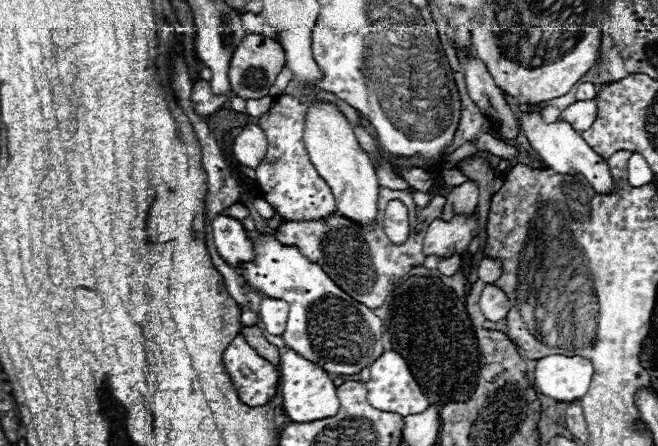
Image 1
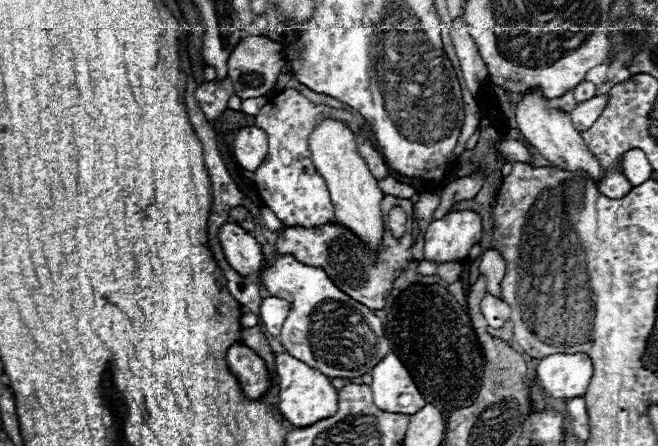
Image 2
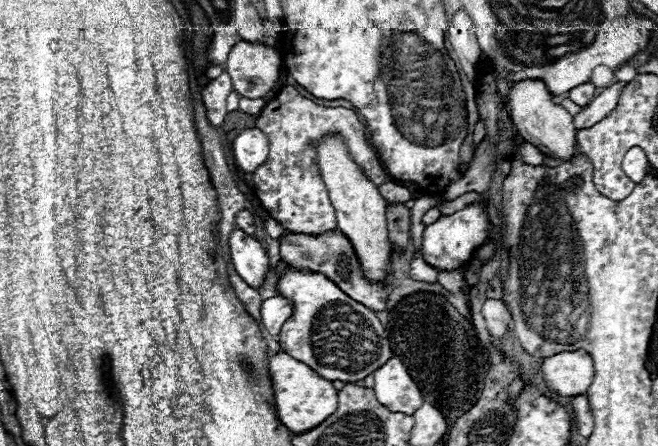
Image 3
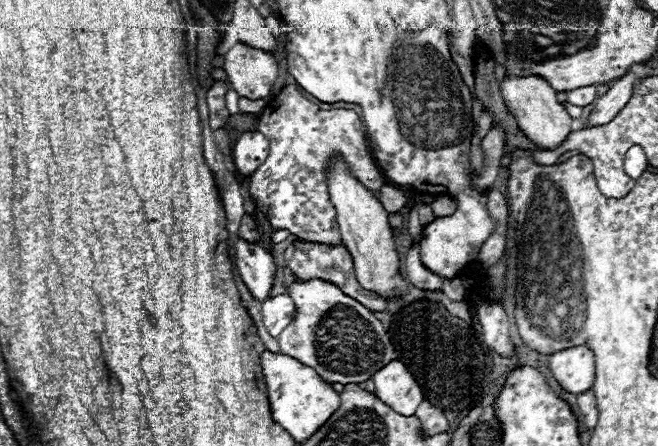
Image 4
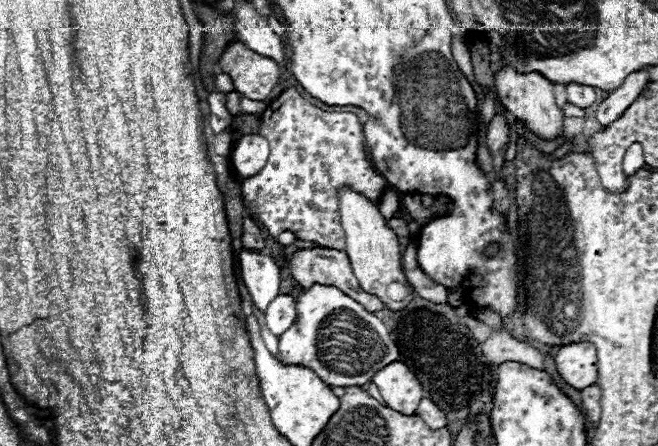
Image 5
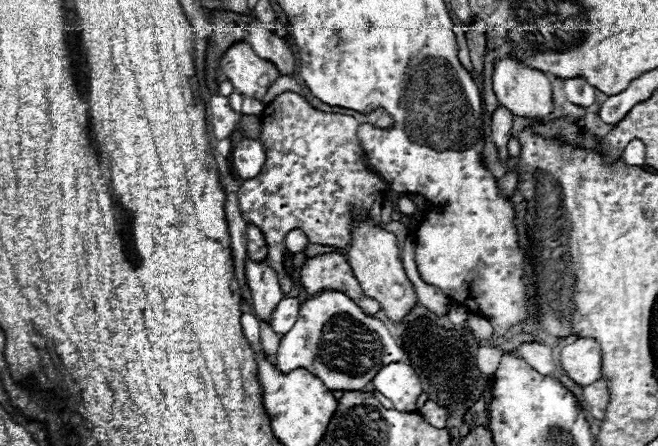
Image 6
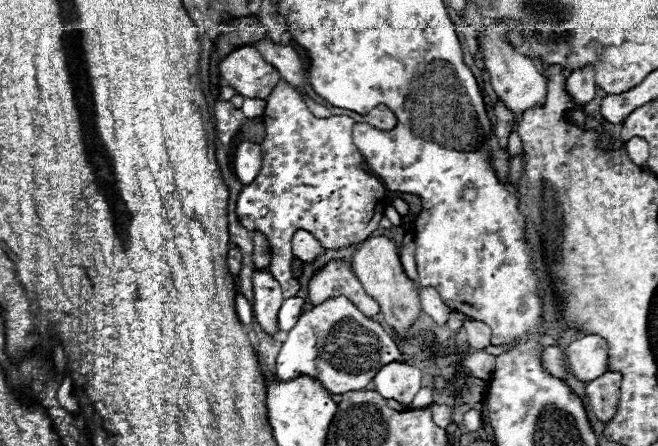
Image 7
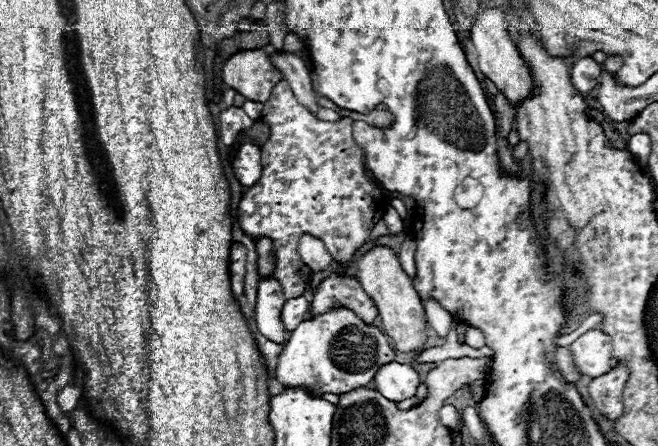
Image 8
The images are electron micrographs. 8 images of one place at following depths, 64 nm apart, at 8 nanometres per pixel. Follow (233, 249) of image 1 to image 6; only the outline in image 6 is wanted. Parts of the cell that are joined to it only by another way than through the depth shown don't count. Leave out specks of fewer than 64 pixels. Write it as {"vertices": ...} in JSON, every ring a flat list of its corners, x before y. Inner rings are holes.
{"vertices":[[248,260,246,280,248,280,250,292,252,292,252,310,254,310,256,318,270,324,274,308,284,298,276,272,266,262,260,264,260,262]]}

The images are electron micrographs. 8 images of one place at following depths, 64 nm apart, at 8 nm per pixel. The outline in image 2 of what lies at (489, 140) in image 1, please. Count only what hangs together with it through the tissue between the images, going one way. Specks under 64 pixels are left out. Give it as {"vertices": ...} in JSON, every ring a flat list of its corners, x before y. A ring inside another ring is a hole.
{"vertices":[[504,140,498,144,498,150,510,160,510,162,530,162,532,150,526,142,520,140]]}

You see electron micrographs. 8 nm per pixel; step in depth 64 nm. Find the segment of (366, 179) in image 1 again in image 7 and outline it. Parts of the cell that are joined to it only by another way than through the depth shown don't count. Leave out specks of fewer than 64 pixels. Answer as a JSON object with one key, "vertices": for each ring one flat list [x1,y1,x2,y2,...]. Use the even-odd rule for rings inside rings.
{"vertices":[[384,236,366,238,362,242,362,246,354,252,352,272,362,282,366,294,372,296,378,302,380,312,384,316,384,322,390,328,394,328,398,338,402,338,402,340,410,338,408,330,418,320,418,316,422,312,422,306,420,306,420,294,416,290,416,284,406,276,406,272,404,272,404,268,400,264,396,244,392,240,388,240,388,238,384,238]]}

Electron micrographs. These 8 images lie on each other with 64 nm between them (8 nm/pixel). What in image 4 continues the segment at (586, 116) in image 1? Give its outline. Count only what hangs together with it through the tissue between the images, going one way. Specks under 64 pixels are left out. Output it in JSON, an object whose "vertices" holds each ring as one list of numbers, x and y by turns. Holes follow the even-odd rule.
{"vertices":[[626,74,624,78,620,78,618,82,614,82,610,86,610,90,602,98,598,98,594,102,594,110,590,112,588,122,594,124,594,126,600,126,600,124,608,124,610,120,614,120,616,114,632,98,632,90,634,90,636,80,638,80,636,74]]}

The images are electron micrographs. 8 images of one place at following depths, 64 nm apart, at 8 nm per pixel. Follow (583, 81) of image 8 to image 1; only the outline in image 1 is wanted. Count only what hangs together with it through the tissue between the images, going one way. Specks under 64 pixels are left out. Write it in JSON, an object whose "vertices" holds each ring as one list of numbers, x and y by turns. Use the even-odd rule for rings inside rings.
{"vertices":[[582,82,576,88,576,100,592,100,596,98,596,84,592,82]]}

